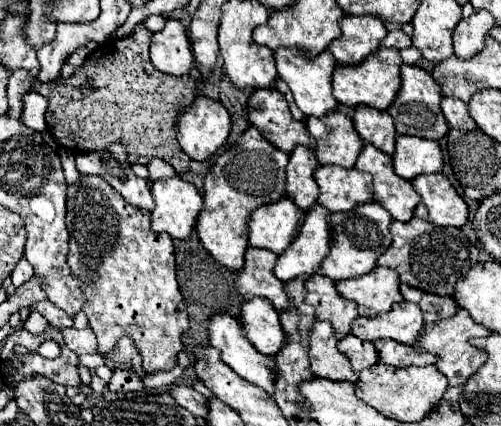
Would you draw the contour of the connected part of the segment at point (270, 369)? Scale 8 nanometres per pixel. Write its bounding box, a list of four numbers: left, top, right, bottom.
[208,315,276,395]

